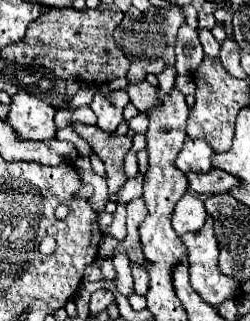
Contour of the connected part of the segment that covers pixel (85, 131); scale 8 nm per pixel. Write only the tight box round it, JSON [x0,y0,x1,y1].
[71,122,131,200]

